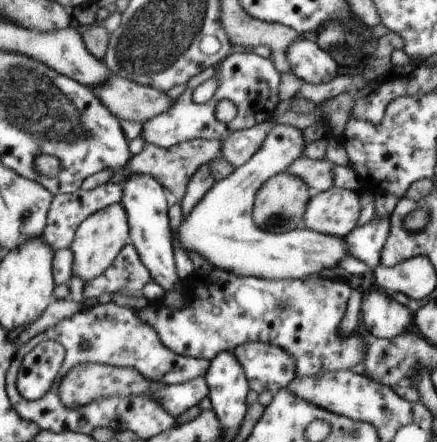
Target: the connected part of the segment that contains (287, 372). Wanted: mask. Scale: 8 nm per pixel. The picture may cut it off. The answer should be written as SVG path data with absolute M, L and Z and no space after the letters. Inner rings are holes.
M246 341L230 354L235 356L252 390L258 394L268 391L273 396L295 378L293 360L274 345Z

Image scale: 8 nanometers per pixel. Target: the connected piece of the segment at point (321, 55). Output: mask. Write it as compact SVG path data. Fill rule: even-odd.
M312 36L298 37L285 52L290 72L305 83L327 83L337 74L337 65Z

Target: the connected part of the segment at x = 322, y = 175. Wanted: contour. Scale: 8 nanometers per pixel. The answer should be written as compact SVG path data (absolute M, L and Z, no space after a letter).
M298 157L286 170L289 175L300 179L308 187L311 196L332 187L332 166L325 160L310 160Z

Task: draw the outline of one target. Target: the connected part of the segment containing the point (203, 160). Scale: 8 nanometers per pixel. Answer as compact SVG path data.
M203 138L192 139L186 142L181 142L179 145L174 145L170 148L157 147L153 144L144 142L142 150L137 155L132 155L129 158L127 166L124 169L115 171L108 183L121 184L127 179L128 175L145 174L152 176L161 176L160 186L165 189L168 196L175 196L170 200L180 202L184 196L188 181L202 165L205 165L214 157L219 156L220 147L222 146L219 140L208 140Z

